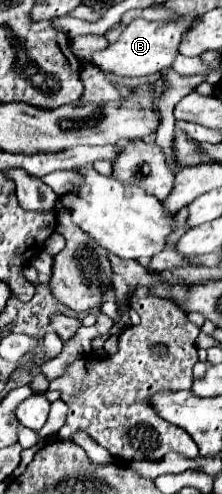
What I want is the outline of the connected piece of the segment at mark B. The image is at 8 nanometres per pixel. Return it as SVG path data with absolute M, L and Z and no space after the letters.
M181 17L179 21L145 21L145 19L133 19L119 35L115 43L109 43L107 49L97 51L91 57L91 63L103 71L113 73L119 77L147 77L153 73L159 73L173 65L173 59L177 57L179 43L183 39L183 33L193 25L195 19Z

